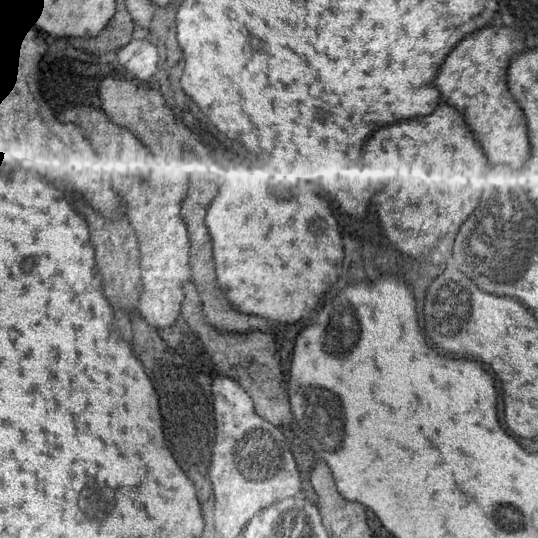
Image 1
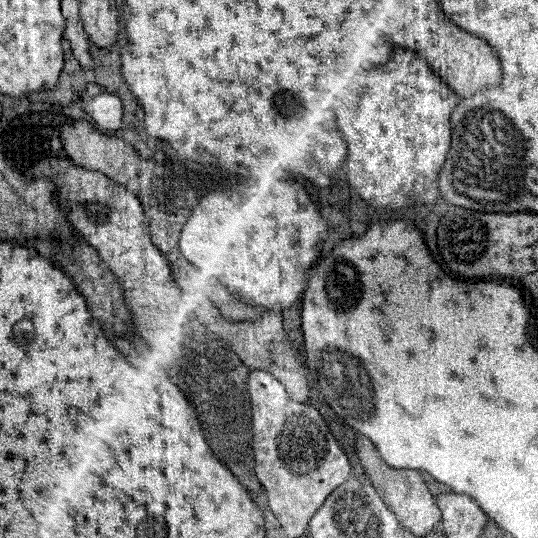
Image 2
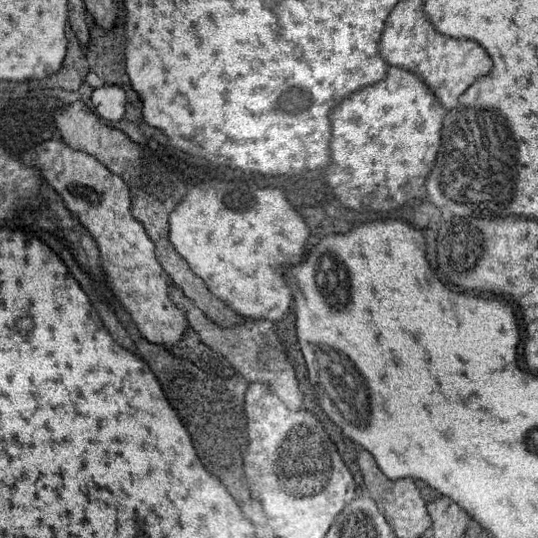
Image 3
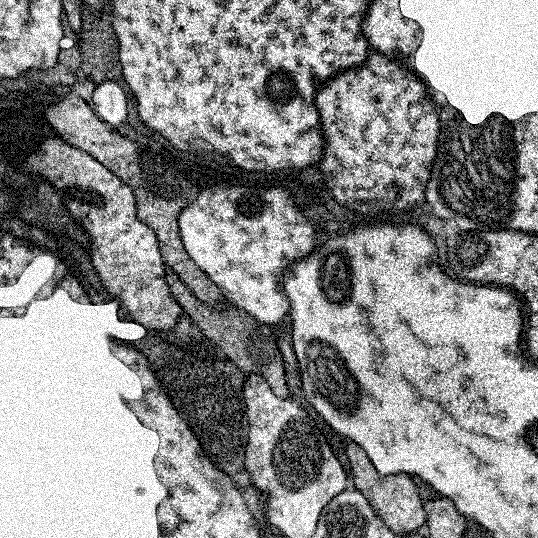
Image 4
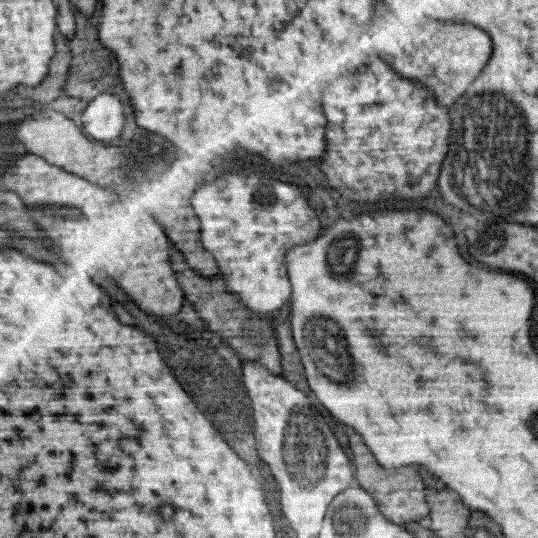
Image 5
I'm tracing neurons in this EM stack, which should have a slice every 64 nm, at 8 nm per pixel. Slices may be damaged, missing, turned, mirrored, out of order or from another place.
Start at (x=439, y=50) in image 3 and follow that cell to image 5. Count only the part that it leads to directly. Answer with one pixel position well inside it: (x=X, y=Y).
(x=448, y=56)

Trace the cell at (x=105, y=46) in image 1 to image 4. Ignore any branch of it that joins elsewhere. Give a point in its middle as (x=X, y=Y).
(x=66, y=73)

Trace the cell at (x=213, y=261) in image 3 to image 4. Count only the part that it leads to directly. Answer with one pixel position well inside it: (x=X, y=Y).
(x=242, y=236)

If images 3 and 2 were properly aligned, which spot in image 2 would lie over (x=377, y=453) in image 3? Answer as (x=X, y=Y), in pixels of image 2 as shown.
(x=375, y=438)

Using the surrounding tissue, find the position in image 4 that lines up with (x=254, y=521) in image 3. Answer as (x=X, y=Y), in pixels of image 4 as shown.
(x=258, y=515)

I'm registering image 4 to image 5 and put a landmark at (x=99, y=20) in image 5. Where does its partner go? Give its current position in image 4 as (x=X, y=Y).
(x=101, y=4)

